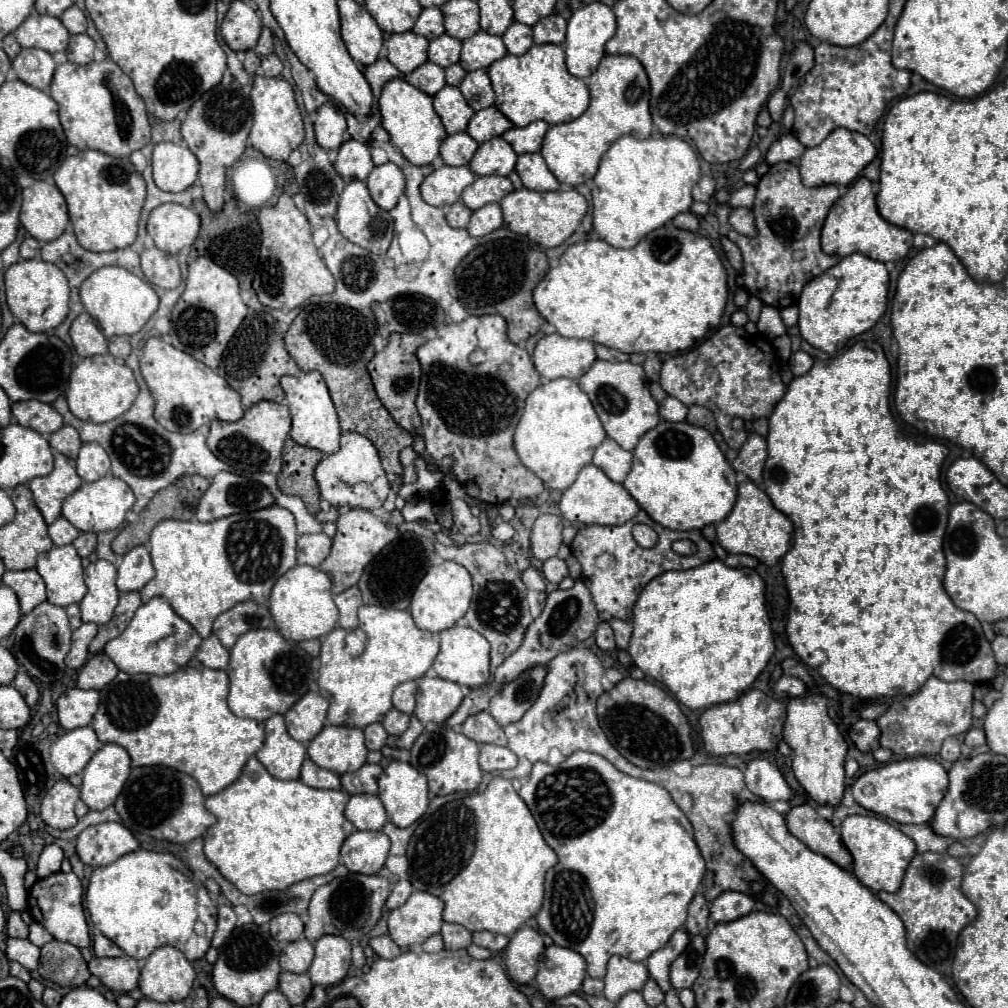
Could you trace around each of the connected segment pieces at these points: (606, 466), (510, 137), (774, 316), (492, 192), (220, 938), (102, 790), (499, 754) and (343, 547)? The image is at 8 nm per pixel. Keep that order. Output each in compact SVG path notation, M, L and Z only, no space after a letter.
M605 439L593 455L593 465L597 465L611 481L615 483L623 483L623 479L627 477L629 469L631 469L631 459L633 453L621 449L613 439Z
M533 121L527 127L513 127L513 129L505 131L501 137L513 147L513 151L517 155L521 155L521 153L537 153L541 149L543 135L545 135L547 127L549 125L545 121Z
M763 305L761 319L757 323L757 329L759 329L759 333L763 333L769 339L779 337L779 335L785 335L785 331L787 331L787 327L783 325L783 321L779 317L779 309L769 307L769 305Z
M487 175L487 177L477 177L473 185L465 187L465 193L461 195L461 201L469 209L479 209L489 203L499 203L507 193L513 191L513 185L507 177L501 175Z
M219 905L219 915L217 915L217 931L213 935L213 941L211 945L213 947L221 947L223 941L231 935L233 927L235 927L235 921L237 921L237 915L233 911L231 905Z
M103 745L83 769L81 799L89 809L97 811L113 805L129 773L129 753L121 745Z
M477 743L479 745L479 757L477 763L481 765L481 783L482 791L485 784L491 783L495 777L509 777L509 771L517 765L517 755L509 751L507 745L493 745L493 743Z
M347 509L337 517L337 533L333 537L333 547L329 557L321 563L321 571L327 573L333 581L333 593L341 593L353 585L357 585L365 565L393 539L397 537L397 531L389 527L387 523L379 521L371 511L365 509Z

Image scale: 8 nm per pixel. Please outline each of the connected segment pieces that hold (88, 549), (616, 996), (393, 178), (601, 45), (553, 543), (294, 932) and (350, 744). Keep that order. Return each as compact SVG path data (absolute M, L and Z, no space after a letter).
M79 533L79 537L73 541L73 547L77 549L79 557L89 557L95 551L97 535L95 533Z
M613 955L607 963L603 995L609 1001L619 1001L629 991L641 991L647 979L649 979L649 971L643 963Z
M393 163L377 165L367 177L367 187L369 187L373 201L381 209L389 211L389 209L395 207L399 195L405 191L403 171Z
M589 3L573 11L567 23L567 37L565 37L565 55L569 73L579 79L587 79L597 69L601 57L605 55L605 43L613 35L615 35L615 13L611 11L611 7L603 3Z
M559 515L537 517L537 521L533 523L533 533L531 533L531 551L535 559L545 561L557 555L559 545L563 543L561 529L563 529L563 519Z
M281 913L271 921L275 941L297 941L303 935L303 921L295 913Z
M327 725L309 741L307 755L313 763L337 775L357 771L367 759L367 747L361 729Z

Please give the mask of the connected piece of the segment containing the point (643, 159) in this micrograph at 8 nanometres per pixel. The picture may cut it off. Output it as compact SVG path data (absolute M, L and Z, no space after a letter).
M656 134L647 139L619 137L601 157L593 177L593 229L599 239L613 247L629 249L649 231L663 227L677 213L689 211L691 187L699 181L701 169L691 145L673 135Z

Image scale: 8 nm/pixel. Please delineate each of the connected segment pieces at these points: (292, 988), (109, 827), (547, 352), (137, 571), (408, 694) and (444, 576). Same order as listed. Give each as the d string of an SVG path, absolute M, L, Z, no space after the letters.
M283 971L279 977L279 991L287 997L287 1001L291 1005L305 1003L307 997L311 995L311 989L313 989L313 983L311 983L307 973L297 975L297 973Z
M117 821L91 825L77 837L77 855L91 867L101 867L141 849L133 833Z
M544 317L543 320L544 325L552 327L542 327L545 335L543 339L539 339L533 353L535 369L545 379L557 379L557 377L579 379L597 359L595 345L583 339L561 337L555 325L549 323Z
M145 545L133 547L123 555L123 561L117 567L117 587L119 591L141 591L155 577L155 569L151 565L149 549Z
M407 681L407 683L401 683L395 693L393 693L393 707L401 713L413 713L415 709L415 691L417 691L417 685L415 681Z
M443 561L441 565L433 565L425 577L419 581L413 597L411 597L411 605L408 609L399 609L399 611L409 611L415 619L415 625L419 629L427 629L431 633L437 633L437 641L439 641L439 649L441 646L441 636L439 631L453 627L469 609L471 603L471 577L469 571L461 565L457 565L455 561Z

